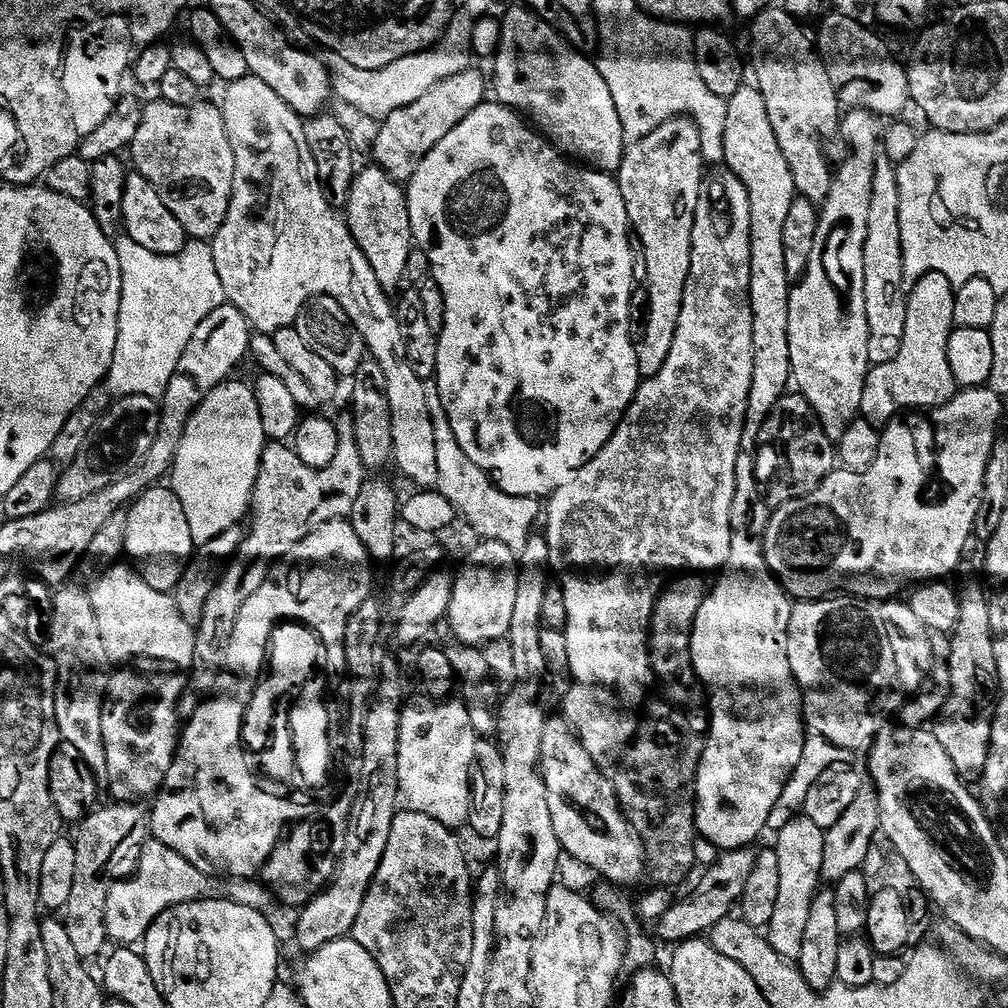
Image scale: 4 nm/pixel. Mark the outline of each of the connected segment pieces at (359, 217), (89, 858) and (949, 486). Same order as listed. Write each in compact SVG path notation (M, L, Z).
M369 166L357 175L352 183L352 193L346 205L348 229L358 242L370 270L378 278L385 290L393 290L404 280L404 271L408 268L408 259L414 252L410 210L405 189L397 181L391 180L382 169Z
M130 802L109 804L89 813L74 836L75 872L70 901L64 910L67 934L78 954L86 962L97 959L109 941L105 928L106 904L109 892L119 879L135 872L141 850L150 834L150 816L143 805Z
M966 388L957 391L956 395L947 404L941 404L939 408L931 409L932 436L936 444L919 444L912 433L912 424L904 418L893 418L888 421L886 427L880 433L880 445L878 446L878 458L865 472L850 472L847 470L834 470L821 482L810 494L806 494L801 500L786 502L781 508L775 509L769 515L768 524L762 533L762 547L764 549L764 565L769 573L780 581L784 591L789 596L800 602L811 602L827 597L833 590L847 590L852 594L864 594L871 586L873 576L876 580L916 580L915 582L936 582L948 575L960 564L964 551L968 548L968 539L973 539L976 531L976 515L982 502L982 490L986 482L986 462L990 462L992 448L998 439L996 431L1000 428L1000 419L1004 416L1005 401L998 394L994 394L991 388Z

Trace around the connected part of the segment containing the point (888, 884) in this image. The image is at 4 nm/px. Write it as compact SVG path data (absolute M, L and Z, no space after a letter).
M883 830L877 831L870 842L862 871L870 894L866 936L873 952L877 956L895 956L925 943L930 901L920 889L920 883L914 878L910 866L906 866L906 858L898 854L894 842L890 842Z

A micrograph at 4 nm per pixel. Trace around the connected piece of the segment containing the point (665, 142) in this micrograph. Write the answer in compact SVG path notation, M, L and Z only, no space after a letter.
M676 116L662 122L646 138L629 143L618 179L631 231L639 247L644 247L642 272L648 275L648 321L644 324L644 341L638 344L638 370L644 380L649 380L666 366L670 346L674 346L674 330L678 330L678 314L682 314L686 278L690 278L692 231L700 187L706 179L704 147L696 123L689 116Z

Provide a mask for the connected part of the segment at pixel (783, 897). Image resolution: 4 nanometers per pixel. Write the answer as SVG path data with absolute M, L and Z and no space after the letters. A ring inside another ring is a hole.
M797 814L786 826L775 833L774 850L778 854L778 906L774 906L774 918L768 923L766 938L770 946L783 960L799 961L802 954L802 938L806 934L806 922L817 899L816 887L822 884L823 827L819 828L810 817ZM816 896L816 897L815 897Z

